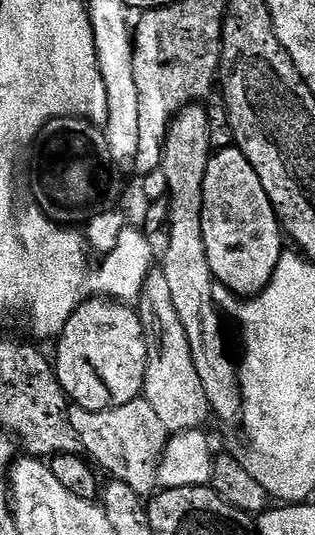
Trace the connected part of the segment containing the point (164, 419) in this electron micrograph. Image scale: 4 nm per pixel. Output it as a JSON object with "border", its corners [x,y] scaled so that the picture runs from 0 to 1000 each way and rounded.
{"border":[[[508,514],[473,516],[460,523],[454,563],[473,568],[473,578],[498,598],[486,607],[489,619],[498,621],[498,639],[483,639],[467,664],[454,748],[479,753],[479,763],[492,766],[492,776],[505,776],[505,791],[517,791],[527,811],[587,811],[600,804],[635,804],[644,794],[638,791],[667,785],[670,766],[638,721],[632,693],[619,693],[594,622],[568,604],[556,566],[543,566],[530,521]]]}

